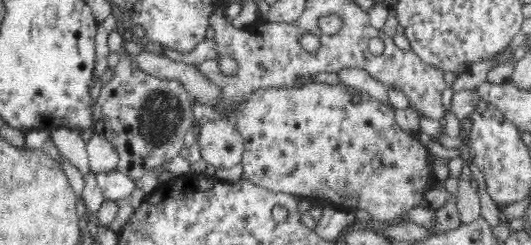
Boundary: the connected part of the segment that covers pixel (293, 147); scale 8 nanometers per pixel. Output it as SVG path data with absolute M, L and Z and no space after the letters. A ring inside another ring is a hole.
M151 52L139 53L133 62L149 75L181 82L193 103L224 111L244 139L241 164L245 175L261 187L365 209L373 221L379 221L377 225L385 226L404 220L410 209L420 207L422 195L435 188L428 150L417 134L403 131L395 120L396 109L365 91L343 83L309 82L300 88L255 89L243 100L227 105L221 104L226 100L220 99L220 87L196 66ZM354 92L361 93L360 103L353 103Z

